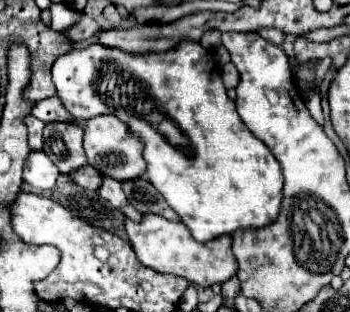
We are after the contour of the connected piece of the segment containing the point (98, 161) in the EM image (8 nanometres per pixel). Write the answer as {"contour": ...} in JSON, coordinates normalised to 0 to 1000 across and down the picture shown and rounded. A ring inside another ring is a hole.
{"contour":[[[271,372],[243,391],[243,494],[260,532],[289,545],[294,564],[329,571],[340,583],[391,577],[414,558],[420,526],[409,513],[409,455],[369,429],[369,404],[334,372]]]}

